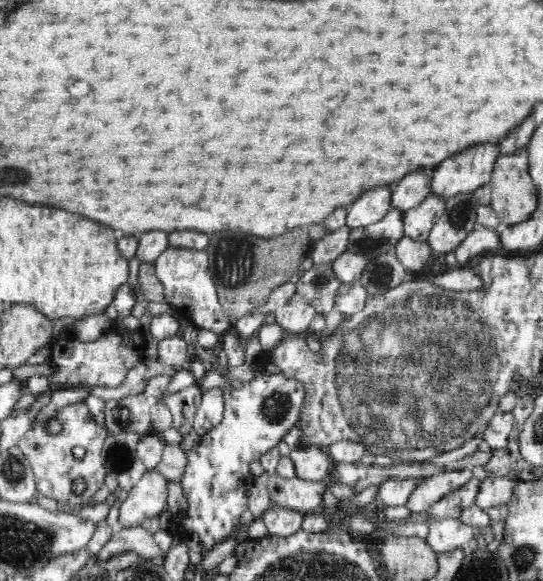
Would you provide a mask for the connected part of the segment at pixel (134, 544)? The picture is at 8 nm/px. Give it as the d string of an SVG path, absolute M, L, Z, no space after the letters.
M141 524L136 527L116 528L104 547L93 556L93 561L103 564L122 552L136 552L141 560L151 560L167 553L159 549L153 533Z

